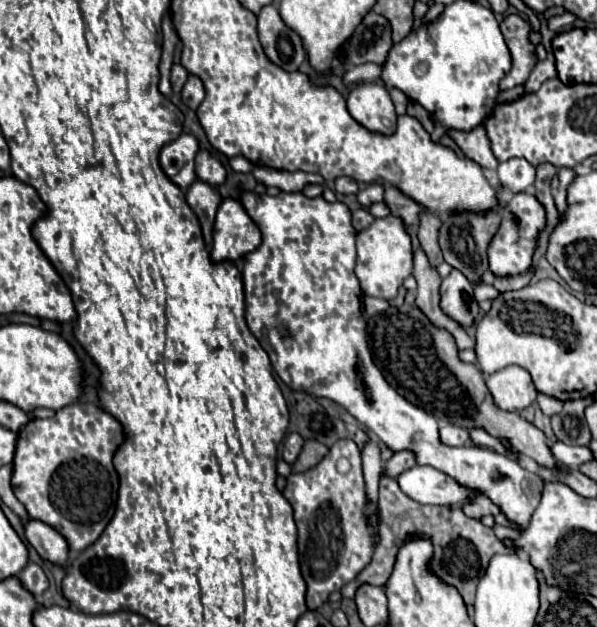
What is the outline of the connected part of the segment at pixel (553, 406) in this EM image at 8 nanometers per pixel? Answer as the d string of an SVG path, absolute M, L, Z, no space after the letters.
M539 394L537 404L543 410L543 414L547 414L547 416L555 416L555 414L559 414L563 410L563 402L553 398L553 396L547 396L547 394Z

